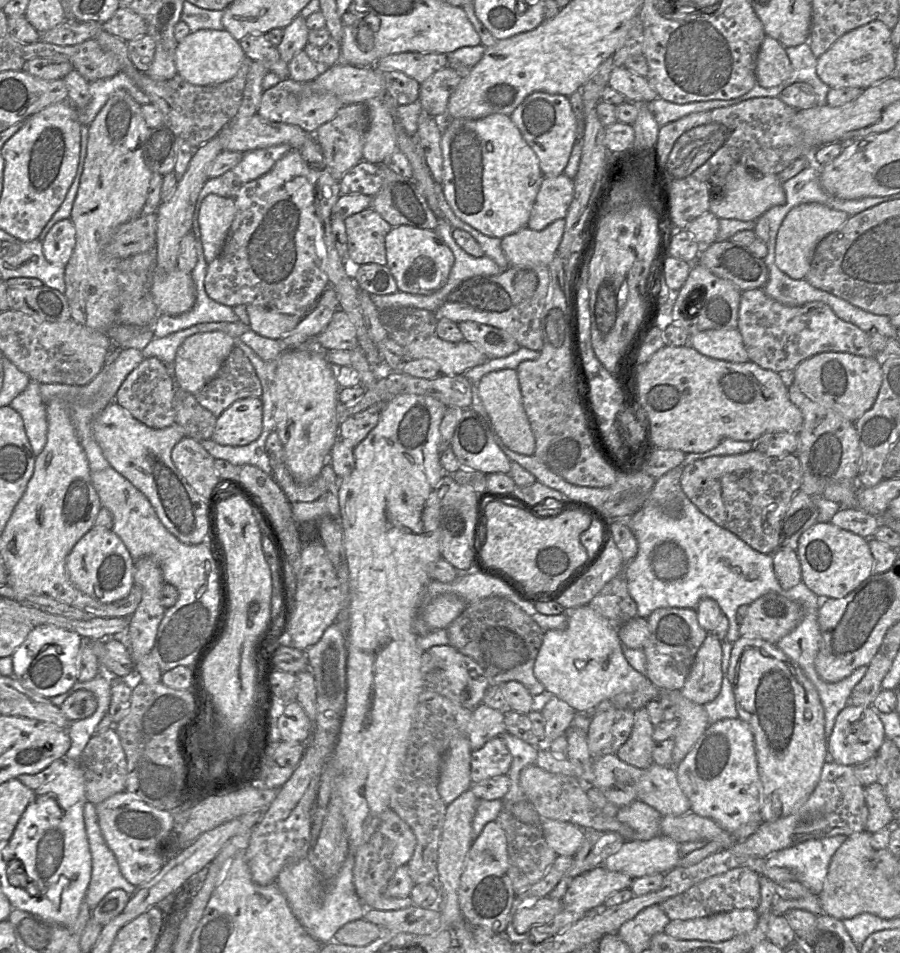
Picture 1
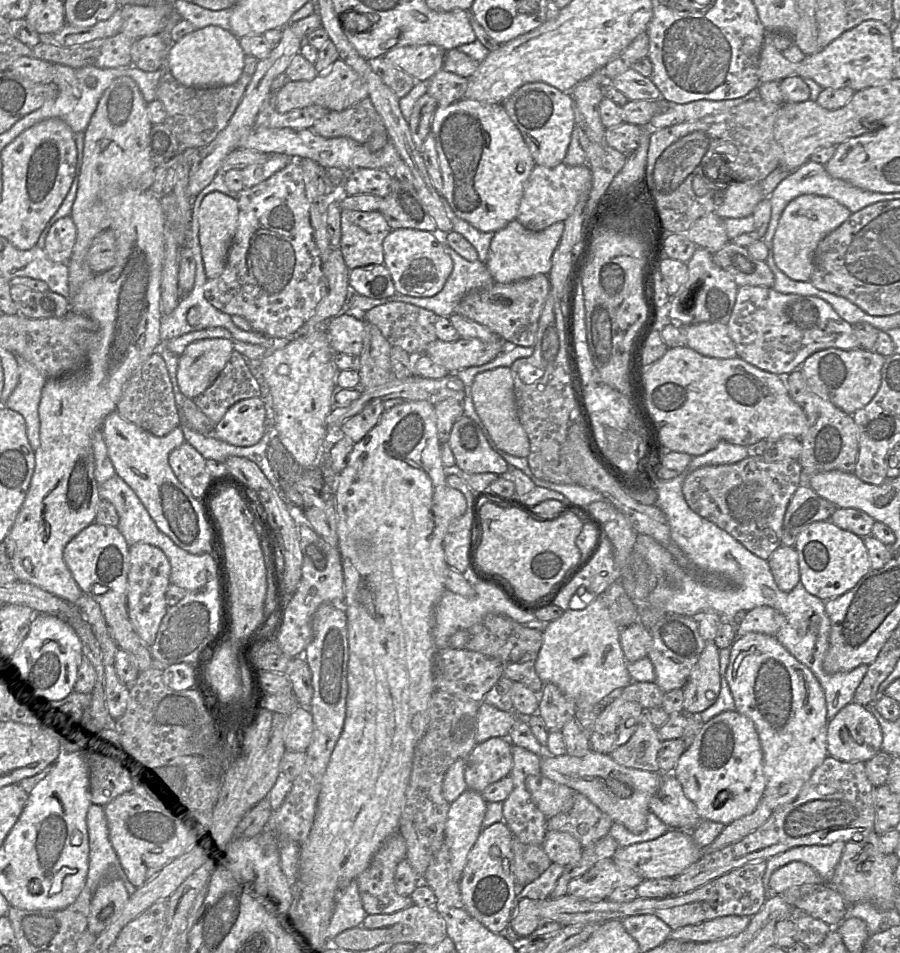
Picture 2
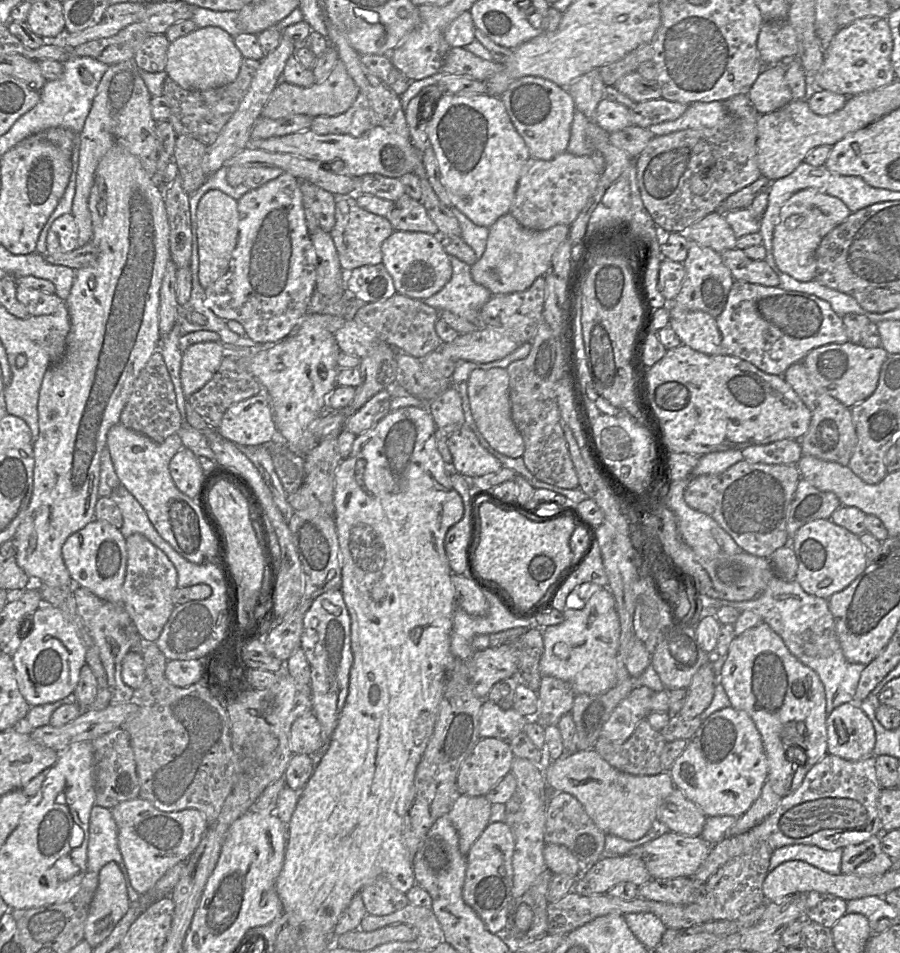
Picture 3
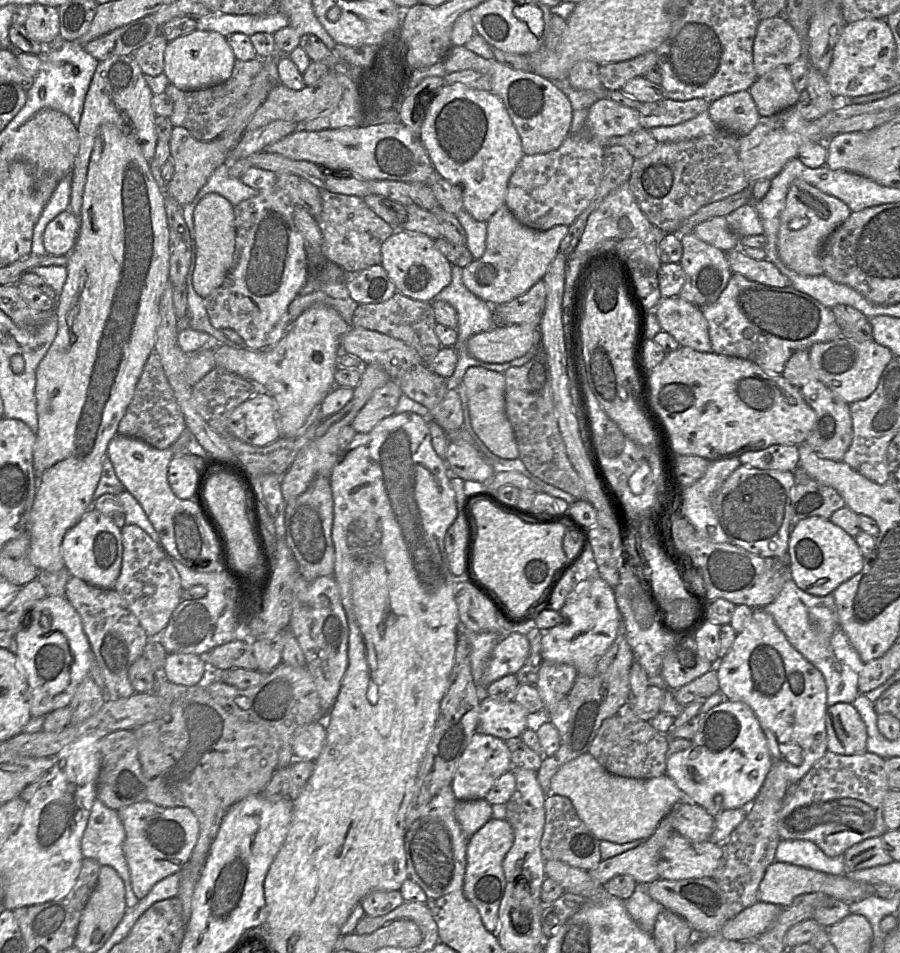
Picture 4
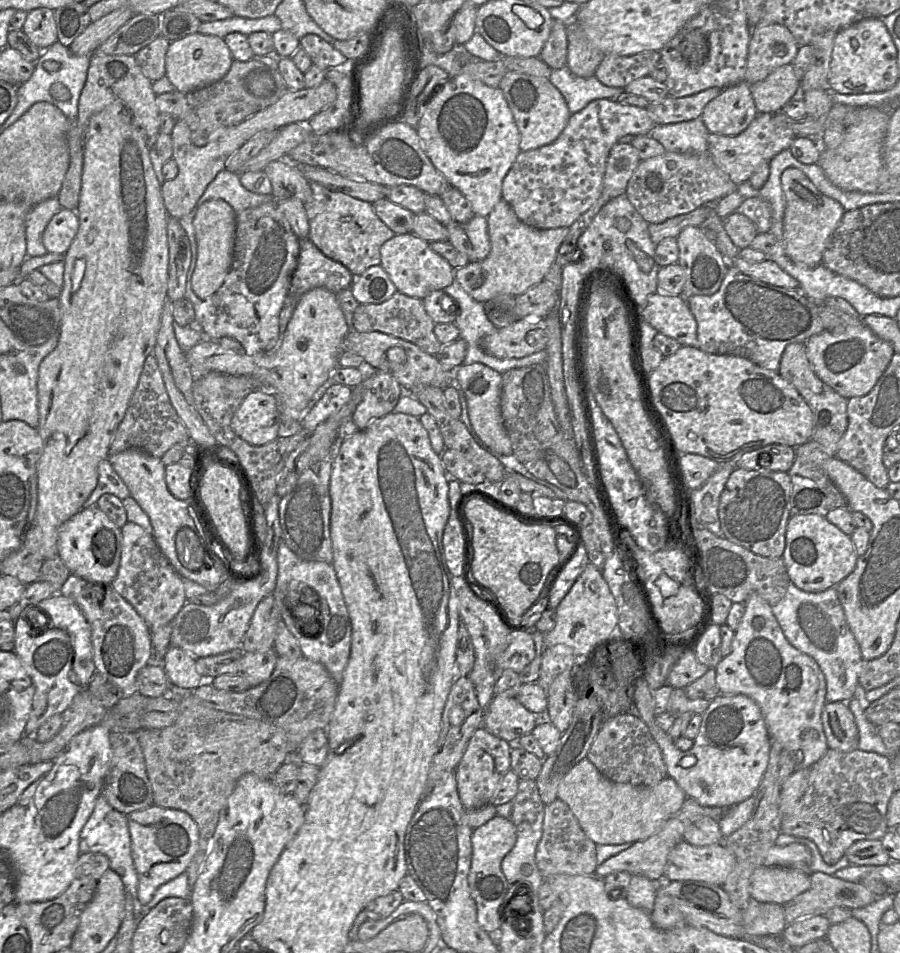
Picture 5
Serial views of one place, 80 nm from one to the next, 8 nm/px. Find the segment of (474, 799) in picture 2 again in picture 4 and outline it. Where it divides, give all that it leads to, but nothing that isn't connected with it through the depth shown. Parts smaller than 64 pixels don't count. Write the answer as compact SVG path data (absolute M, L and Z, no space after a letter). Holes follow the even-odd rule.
M486 799L458 800L454 814L462 831L469 838L492 818L492 805Z

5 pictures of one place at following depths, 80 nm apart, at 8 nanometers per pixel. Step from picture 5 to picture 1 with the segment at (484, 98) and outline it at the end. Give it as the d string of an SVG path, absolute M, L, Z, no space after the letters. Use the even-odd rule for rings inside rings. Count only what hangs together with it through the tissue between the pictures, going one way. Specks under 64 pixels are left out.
M491 114L480 119L452 119L442 123L442 192L454 214L482 234L503 238L527 227L544 178L539 159L510 116Z

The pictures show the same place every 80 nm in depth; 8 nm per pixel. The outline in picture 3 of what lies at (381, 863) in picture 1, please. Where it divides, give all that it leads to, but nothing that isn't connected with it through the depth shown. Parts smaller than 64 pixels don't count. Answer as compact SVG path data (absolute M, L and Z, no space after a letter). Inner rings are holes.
M378 878L364 886L360 893L371 915L388 915L409 904L406 894L396 890L386 878Z

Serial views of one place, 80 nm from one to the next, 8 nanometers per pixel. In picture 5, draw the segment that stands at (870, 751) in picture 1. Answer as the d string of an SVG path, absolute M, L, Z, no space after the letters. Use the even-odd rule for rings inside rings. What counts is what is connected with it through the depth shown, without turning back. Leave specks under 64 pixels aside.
M826 702L821 719L828 748L843 752L858 749L859 731L847 703Z

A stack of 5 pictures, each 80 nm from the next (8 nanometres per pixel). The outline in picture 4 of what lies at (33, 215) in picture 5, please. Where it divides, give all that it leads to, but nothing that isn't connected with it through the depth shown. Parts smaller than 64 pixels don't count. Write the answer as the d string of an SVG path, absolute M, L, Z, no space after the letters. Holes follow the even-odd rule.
M71 175L58 181L48 202L43 208L32 234L31 254L45 255L43 246L43 232L46 225L63 211L69 210L71 196Z

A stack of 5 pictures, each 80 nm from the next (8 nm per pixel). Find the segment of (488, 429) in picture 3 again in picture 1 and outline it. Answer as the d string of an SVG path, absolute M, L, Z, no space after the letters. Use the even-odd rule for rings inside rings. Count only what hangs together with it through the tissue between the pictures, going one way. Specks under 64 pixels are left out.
M502 369L490 372L477 383L477 391L495 434L504 445L518 454L534 455L536 440L523 407L517 371Z

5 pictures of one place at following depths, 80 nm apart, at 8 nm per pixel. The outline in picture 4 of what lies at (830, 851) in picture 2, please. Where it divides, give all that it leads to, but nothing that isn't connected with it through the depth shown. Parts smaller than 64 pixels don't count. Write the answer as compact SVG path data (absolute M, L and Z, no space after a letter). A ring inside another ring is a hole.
M780 840L775 852L775 861L831 875L846 873L843 855L828 857L816 844L808 840Z

